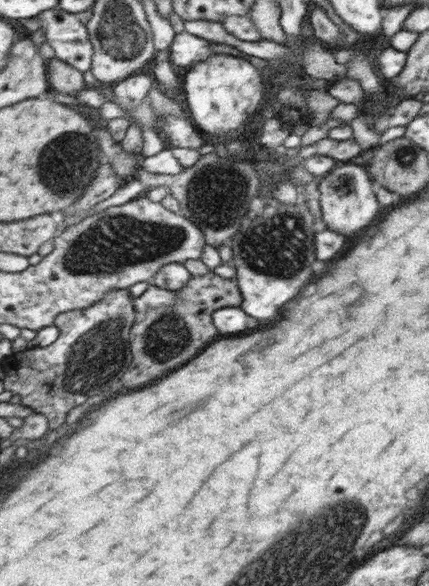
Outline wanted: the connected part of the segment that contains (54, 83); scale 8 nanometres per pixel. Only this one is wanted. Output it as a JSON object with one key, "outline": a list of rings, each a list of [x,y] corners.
{"outline":[[[55,57],[46,61],[45,73],[49,89],[59,95],[75,96],[85,88],[82,72]]]}

